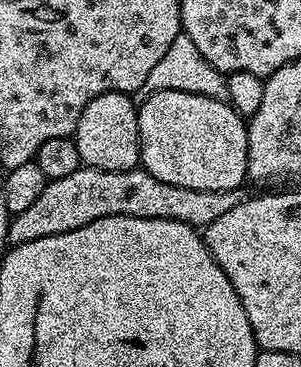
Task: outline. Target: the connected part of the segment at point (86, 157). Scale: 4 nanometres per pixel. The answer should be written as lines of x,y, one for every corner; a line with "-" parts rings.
111,91
94,97
78,117
74,138
83,166
107,171
130,171
141,166
138,107
131,94

